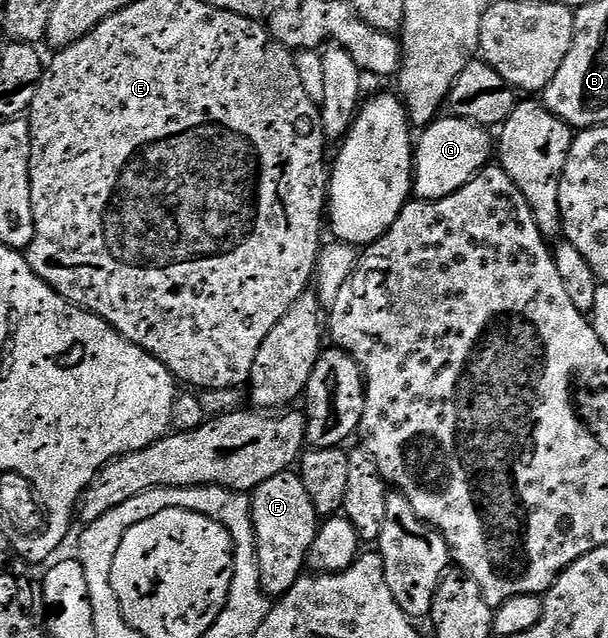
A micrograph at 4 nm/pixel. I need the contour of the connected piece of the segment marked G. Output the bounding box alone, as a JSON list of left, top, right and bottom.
[413,116,495,202]

